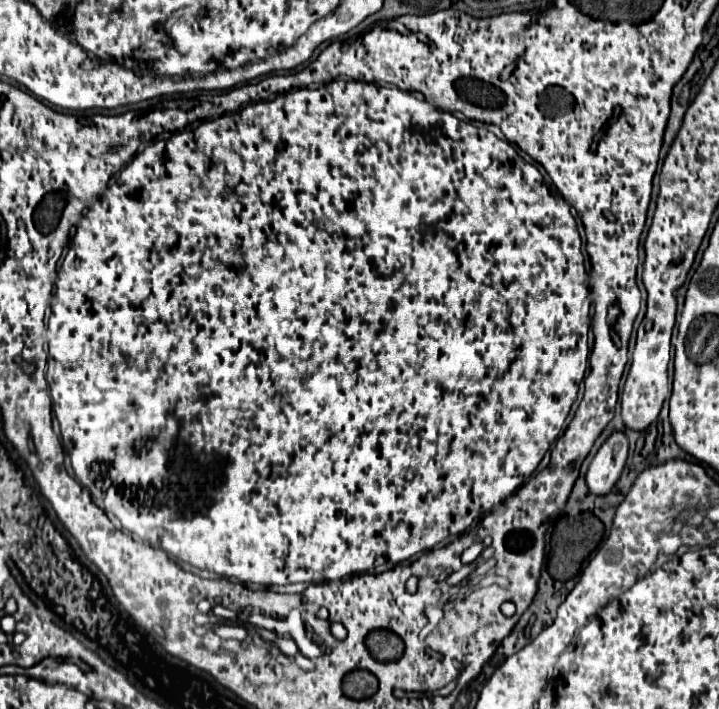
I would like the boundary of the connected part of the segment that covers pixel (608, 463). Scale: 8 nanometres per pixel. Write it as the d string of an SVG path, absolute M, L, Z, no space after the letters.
M612 432L612 436L600 446L596 452L588 474L586 482L592 494L608 494L616 480L620 478L620 472L626 464L628 456L628 438L624 432Z

